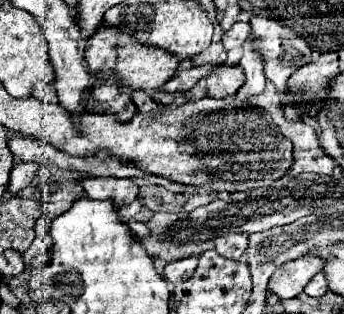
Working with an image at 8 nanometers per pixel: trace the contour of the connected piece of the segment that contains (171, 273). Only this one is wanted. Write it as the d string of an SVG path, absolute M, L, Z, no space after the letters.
M187 257L187 259L181 259L181 261L171 261L165 265L163 269L163 277L171 283L181 283L185 279L189 279L193 275L197 267L197 257Z

